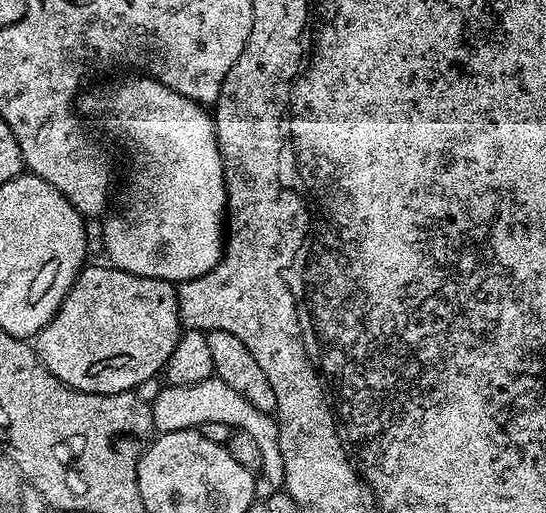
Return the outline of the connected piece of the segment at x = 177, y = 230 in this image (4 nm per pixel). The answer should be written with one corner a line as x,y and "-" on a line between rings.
145,74
131,76
134,76
131,80
110,84
99,92
90,92
87,96
85,93
80,100
80,108
90,116
98,115
106,123
107,130
115,132
123,146
134,155
130,160
131,180
126,184
122,205
115,216
107,215
101,221
105,259
113,267
144,278
171,282
195,280
217,266
224,247
226,179
218,136
214,133
214,118
203,105
184,98
184,94
164,86
159,80

